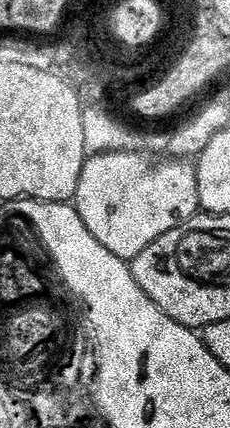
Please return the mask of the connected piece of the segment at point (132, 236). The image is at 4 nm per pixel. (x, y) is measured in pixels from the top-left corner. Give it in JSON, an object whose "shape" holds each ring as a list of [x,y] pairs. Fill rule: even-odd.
{"shape":[[[124,152],[87,156],[74,200],[78,217],[82,217],[82,225],[90,229],[94,241],[125,261],[136,259],[142,249],[154,245],[158,237],[190,221],[201,210],[198,177],[191,162],[176,161],[171,167],[160,161],[160,171],[152,171],[152,175],[120,175],[120,167],[128,167],[128,163],[132,159],[124,159]]]}

